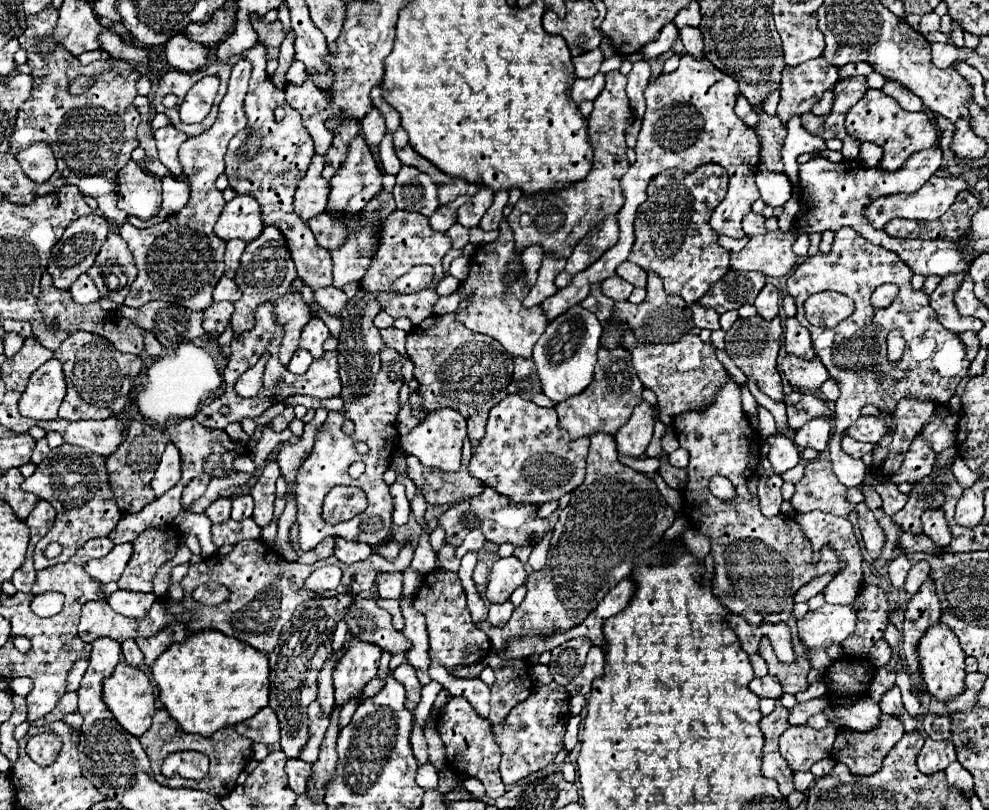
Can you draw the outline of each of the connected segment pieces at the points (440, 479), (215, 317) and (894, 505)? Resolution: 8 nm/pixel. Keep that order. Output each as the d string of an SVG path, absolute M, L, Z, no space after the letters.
M465 440L461 468L451 474L425 468L421 466L419 460L407 456L407 474L423 490L425 500L429 504L455 504L483 492L483 484L475 480L467 470L471 456L473 456L471 442Z
M215 302L205 310L203 318L203 328L211 334L221 334L225 326L229 324L233 314L233 304L231 302Z
M893 482L875 484L873 488L875 488L875 492L881 496L881 500L883 500L883 510L885 510L889 516L893 516L895 512L899 512L899 510L907 504L907 494L899 492L899 490L897 490L897 484L893 484Z

